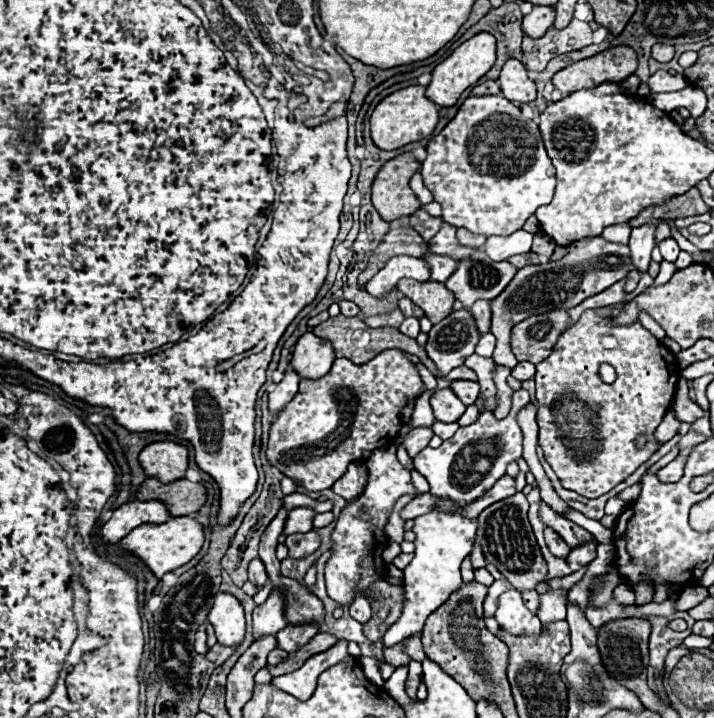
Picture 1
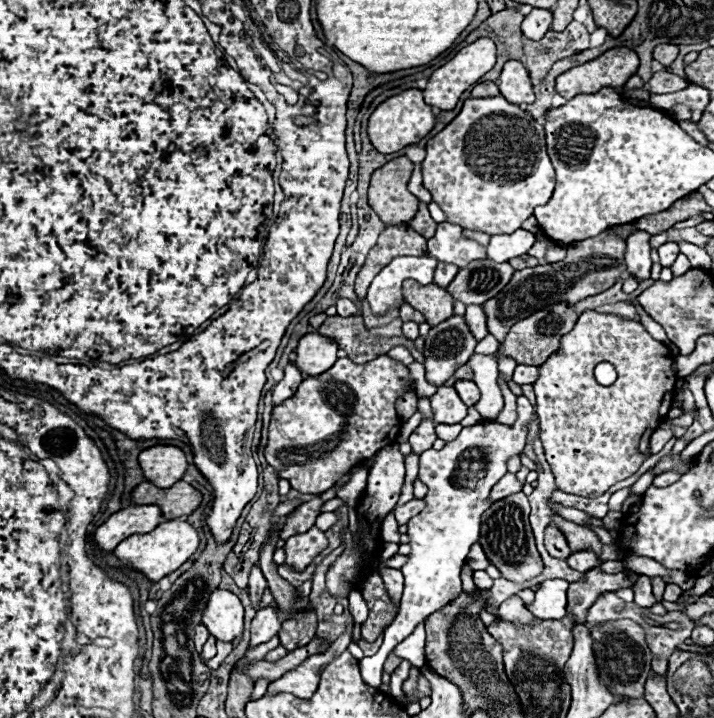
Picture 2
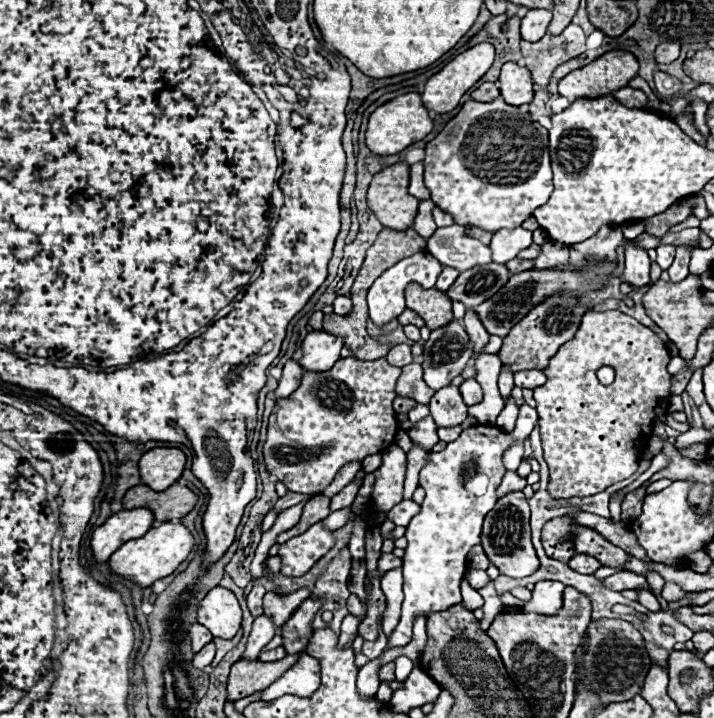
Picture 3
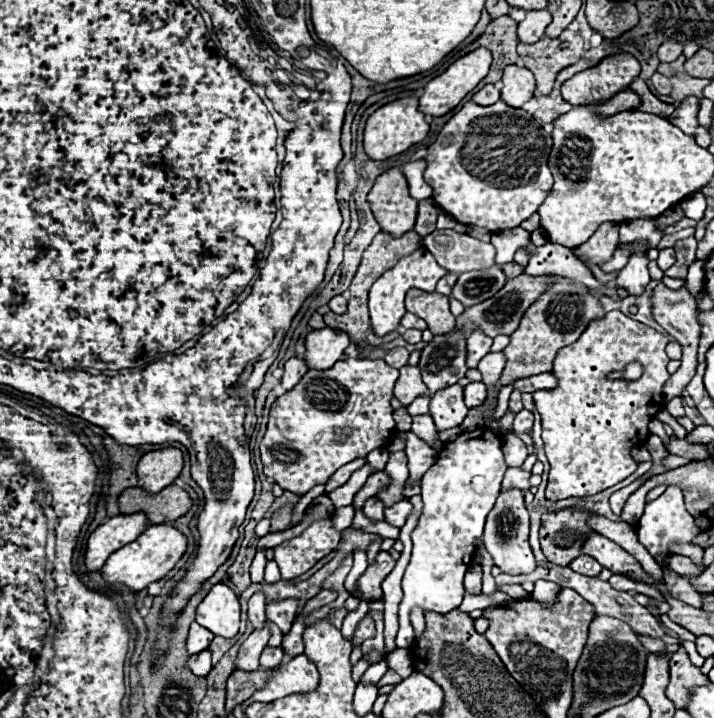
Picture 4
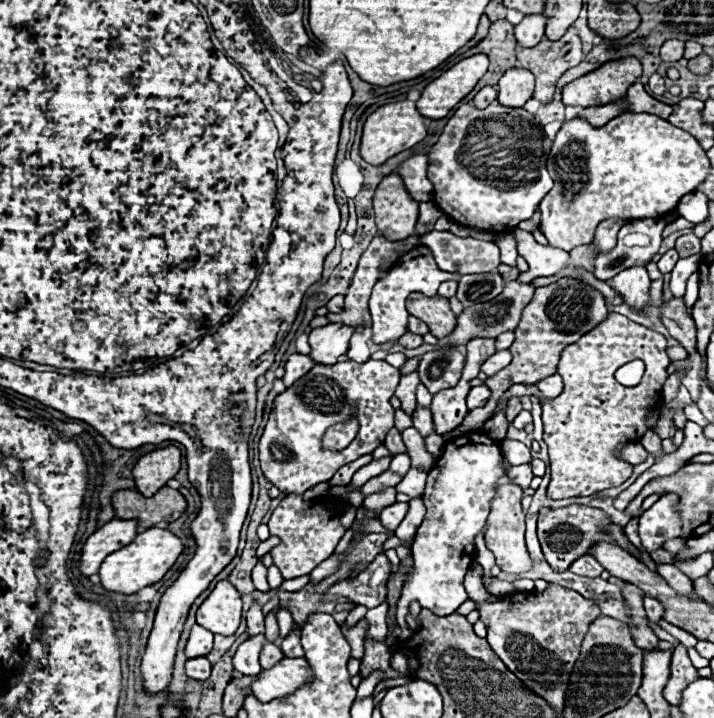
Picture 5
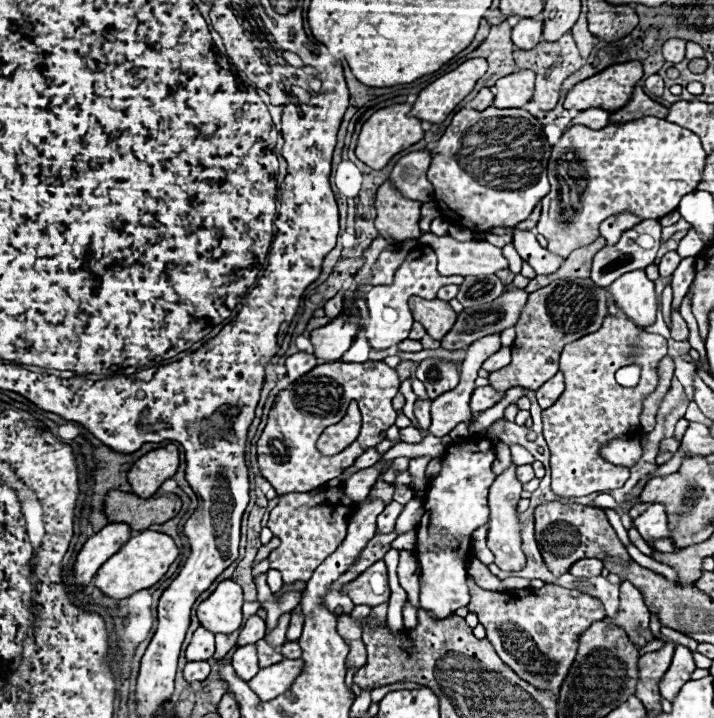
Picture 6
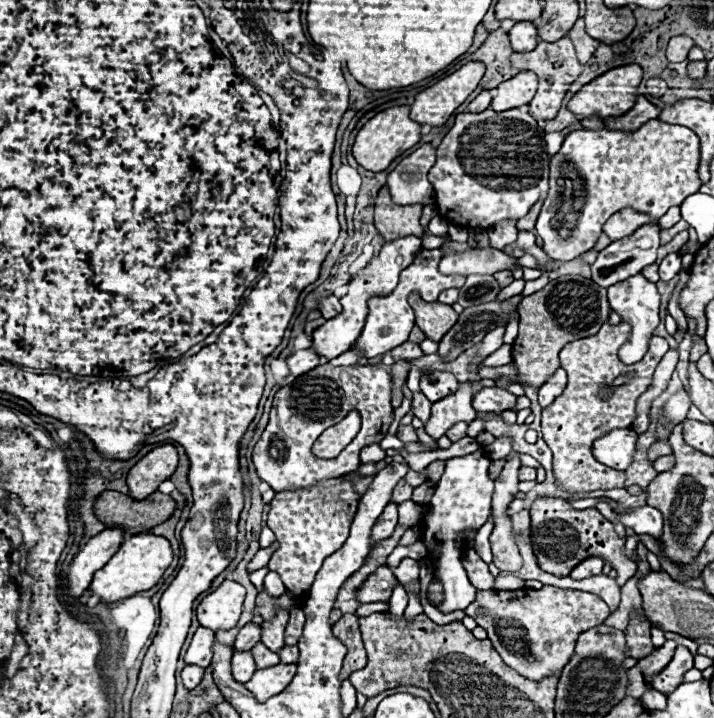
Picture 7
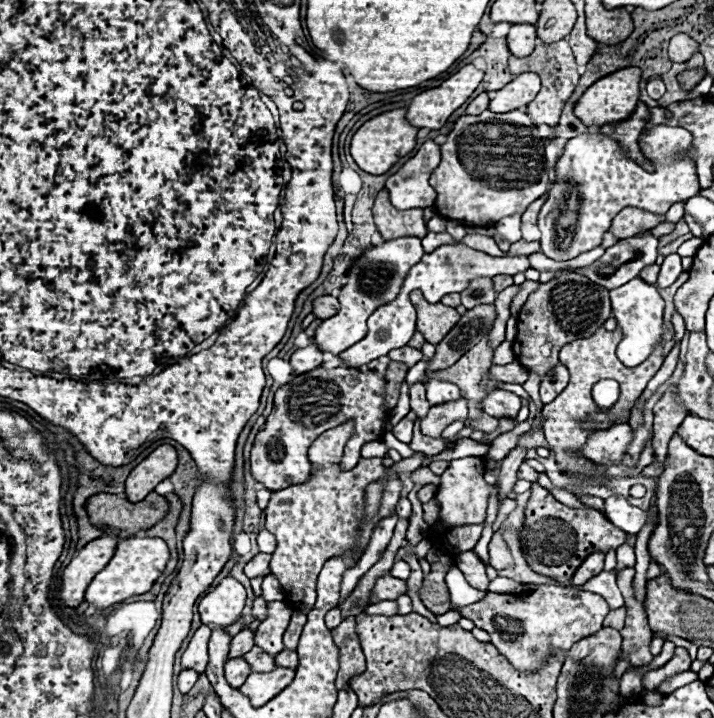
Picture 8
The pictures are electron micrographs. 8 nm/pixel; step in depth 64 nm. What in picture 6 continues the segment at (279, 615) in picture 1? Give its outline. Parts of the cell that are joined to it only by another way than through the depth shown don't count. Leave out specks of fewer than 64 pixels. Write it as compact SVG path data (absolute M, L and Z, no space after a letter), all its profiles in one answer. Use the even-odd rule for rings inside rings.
M250 644L250 646L236 648L234 654L236 656L232 656L232 666L236 670L236 676L248 682L260 670L258 668L258 658L256 658L256 646Z

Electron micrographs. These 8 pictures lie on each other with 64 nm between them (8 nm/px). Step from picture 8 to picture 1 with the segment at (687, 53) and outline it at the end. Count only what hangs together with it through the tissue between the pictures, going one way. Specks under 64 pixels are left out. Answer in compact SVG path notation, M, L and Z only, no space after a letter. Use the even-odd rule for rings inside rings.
M656 44L652 48L652 58L658 62L670 62L674 58L674 46L670 44Z

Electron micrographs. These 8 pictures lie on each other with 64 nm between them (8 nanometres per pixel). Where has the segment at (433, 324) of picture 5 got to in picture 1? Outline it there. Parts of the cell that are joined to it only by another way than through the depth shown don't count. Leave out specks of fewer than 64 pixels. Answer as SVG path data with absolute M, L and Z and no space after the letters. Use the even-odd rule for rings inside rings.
M402 278L398 290L420 306L430 322L440 322L452 314L454 294L450 294L450 290L440 282L414 282L412 278Z

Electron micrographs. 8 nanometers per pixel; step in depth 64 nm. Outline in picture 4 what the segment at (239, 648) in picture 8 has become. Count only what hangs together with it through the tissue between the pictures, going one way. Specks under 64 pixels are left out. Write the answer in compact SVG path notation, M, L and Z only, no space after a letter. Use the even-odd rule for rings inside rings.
M254 594L250 600L248 600L248 620L252 622L254 630L258 626L264 626L264 620L266 620L266 614L264 614L264 594Z

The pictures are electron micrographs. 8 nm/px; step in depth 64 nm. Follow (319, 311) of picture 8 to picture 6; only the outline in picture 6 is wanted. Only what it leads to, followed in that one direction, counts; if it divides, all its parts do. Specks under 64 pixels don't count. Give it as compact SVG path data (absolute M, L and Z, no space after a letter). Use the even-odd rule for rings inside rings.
M334 296L334 298L330 298L330 300L324 304L324 312L326 312L328 318L336 318L336 316L340 316L342 308L344 308L344 304L342 304L342 296Z

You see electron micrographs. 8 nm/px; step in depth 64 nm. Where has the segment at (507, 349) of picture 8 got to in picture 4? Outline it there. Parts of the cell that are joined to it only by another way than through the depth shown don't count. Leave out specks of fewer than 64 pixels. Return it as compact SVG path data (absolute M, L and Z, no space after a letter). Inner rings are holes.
M490 352L482 358L482 362L478 364L478 370L482 372L482 382L484 384L494 384L500 376L500 372L506 366L506 356L502 352Z

